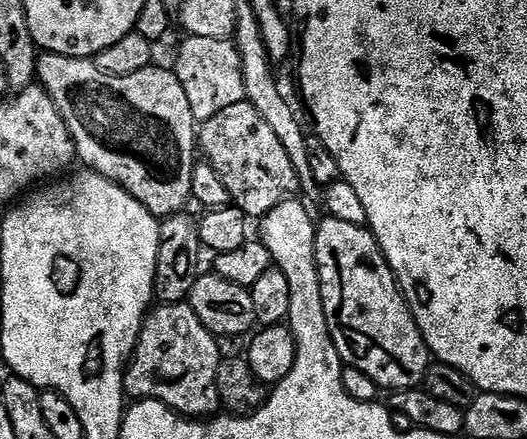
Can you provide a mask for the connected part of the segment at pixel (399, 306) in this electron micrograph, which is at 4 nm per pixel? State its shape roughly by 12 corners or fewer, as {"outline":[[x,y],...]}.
{"outline":[[325,217],[316,263],[340,358],[395,392],[430,351],[368,226]]}

